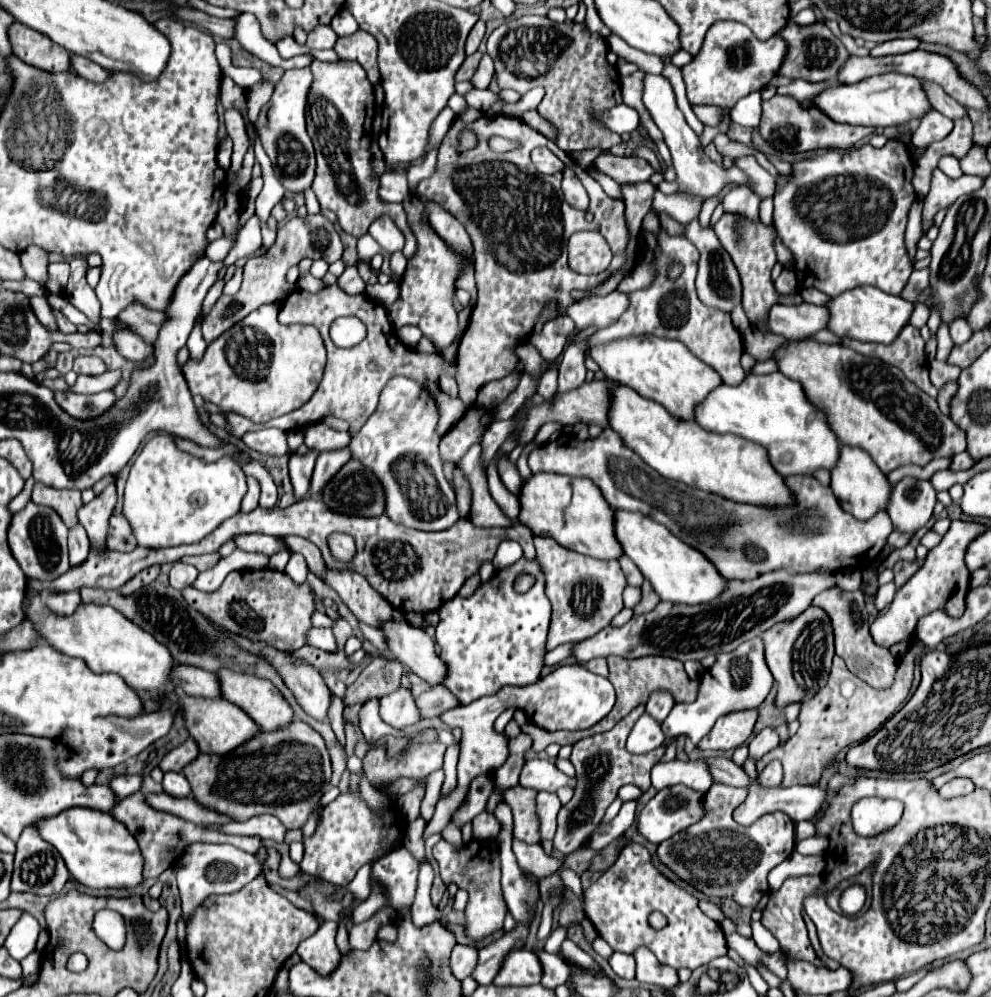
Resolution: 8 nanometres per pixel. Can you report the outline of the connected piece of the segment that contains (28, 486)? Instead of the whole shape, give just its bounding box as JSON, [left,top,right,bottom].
[9,478,35,512]

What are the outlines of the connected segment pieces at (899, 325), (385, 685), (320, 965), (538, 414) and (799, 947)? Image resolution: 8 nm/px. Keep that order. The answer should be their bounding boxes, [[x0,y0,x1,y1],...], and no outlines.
[[827,286,915,344],[345,658,403,706],[297,920,341,974],[519,378,621,444],[761,876,825,966]]

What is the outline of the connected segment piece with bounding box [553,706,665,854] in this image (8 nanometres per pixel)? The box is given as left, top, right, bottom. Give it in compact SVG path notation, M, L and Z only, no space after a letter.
M645 706L633 708L611 730L607 730L603 734L595 734L591 738L583 738L573 746L569 760L573 762L573 766L577 770L577 788L575 788L575 796L571 798L571 802L559 810L557 832L553 838L553 850L561 852L561 854L571 854L571 852L579 850L583 846L583 842L591 836L591 832L597 828L607 806L617 798L617 790L623 784L631 782L631 784L639 786L643 792L647 792L651 788L651 778L649 778L651 768L653 768L653 764L657 764L661 760L665 748L659 746L641 756L629 754L625 750L625 740L635 724L635 718L641 716L643 710L645 710Z

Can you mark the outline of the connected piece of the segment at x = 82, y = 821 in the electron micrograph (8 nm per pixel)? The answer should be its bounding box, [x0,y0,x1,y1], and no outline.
[37,808,143,890]

